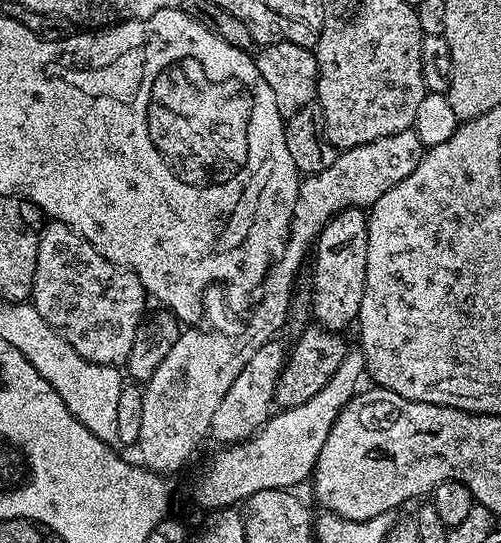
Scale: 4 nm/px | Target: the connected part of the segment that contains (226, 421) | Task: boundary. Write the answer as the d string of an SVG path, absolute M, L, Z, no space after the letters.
M278 340L265 343L260 350L253 355L249 363L245 364L237 379L229 386L229 391L222 396L217 411L213 414L210 425L210 436L216 437L219 443L238 443L246 441L248 437L255 436L261 426L267 422L267 418L273 412L273 400L275 397L275 384L283 370L285 349L278 345Z

